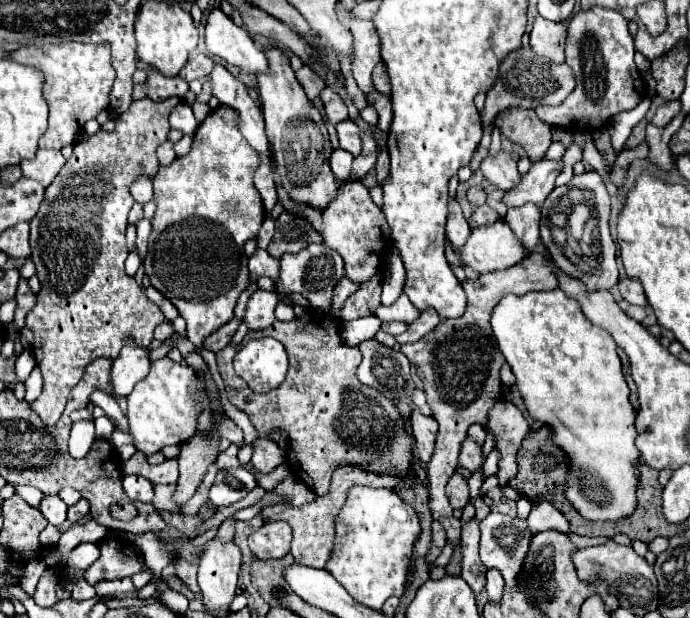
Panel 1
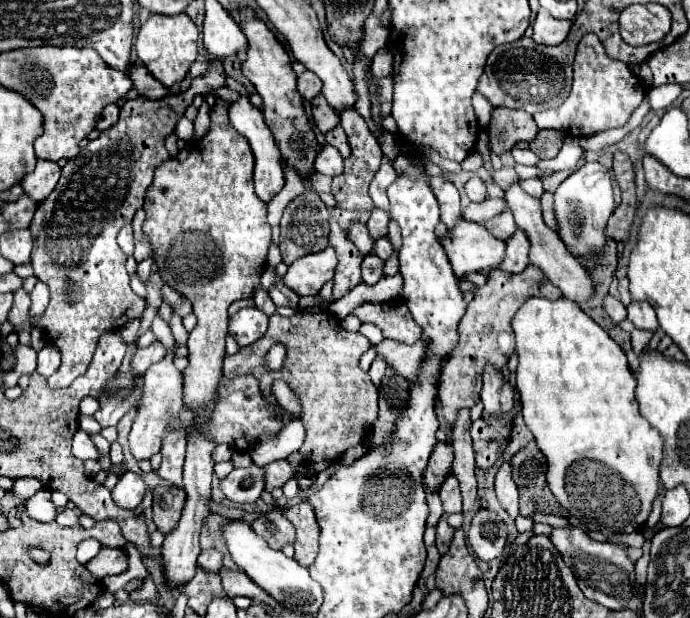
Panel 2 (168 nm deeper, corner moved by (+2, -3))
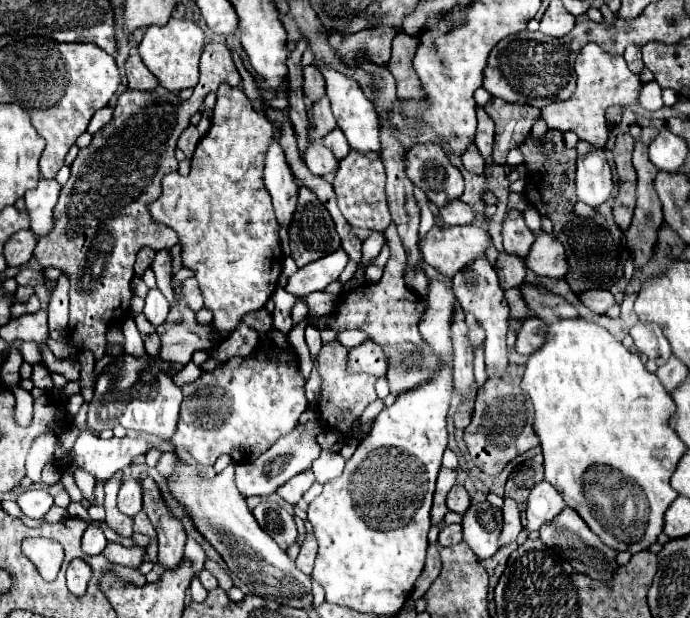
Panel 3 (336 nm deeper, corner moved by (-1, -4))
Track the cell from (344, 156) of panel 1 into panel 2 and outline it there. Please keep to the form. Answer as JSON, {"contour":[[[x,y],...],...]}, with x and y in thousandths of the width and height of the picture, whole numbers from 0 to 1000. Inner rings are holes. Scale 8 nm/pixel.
{"contour":[[[468,236],[465,246],[459,249],[459,259],[457,259],[457,275],[462,282],[474,282],[474,285],[488,285],[491,278],[497,278],[497,252],[491,249],[488,239],[483,236]]]}

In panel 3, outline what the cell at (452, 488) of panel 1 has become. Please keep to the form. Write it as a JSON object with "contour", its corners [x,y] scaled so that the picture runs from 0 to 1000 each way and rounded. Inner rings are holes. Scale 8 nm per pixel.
{"contour":[[[658,785],[649,798],[649,807],[646,807],[646,817],[652,827],[658,830],[672,830],[681,817],[681,801],[678,794],[670,788],[670,785]]]}

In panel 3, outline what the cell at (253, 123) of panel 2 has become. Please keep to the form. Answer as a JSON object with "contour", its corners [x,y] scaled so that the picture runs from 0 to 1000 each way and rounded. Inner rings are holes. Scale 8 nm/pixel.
{"contour":[[[403,225],[391,231],[383,270],[383,299],[394,319],[397,345],[406,364],[417,364],[423,358],[429,325],[432,325],[432,296],[412,257],[412,244],[403,235]]]}

